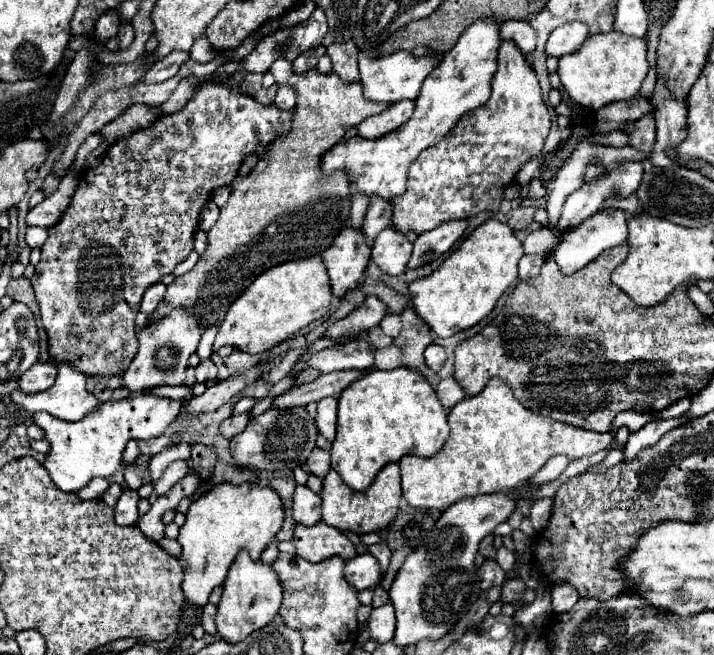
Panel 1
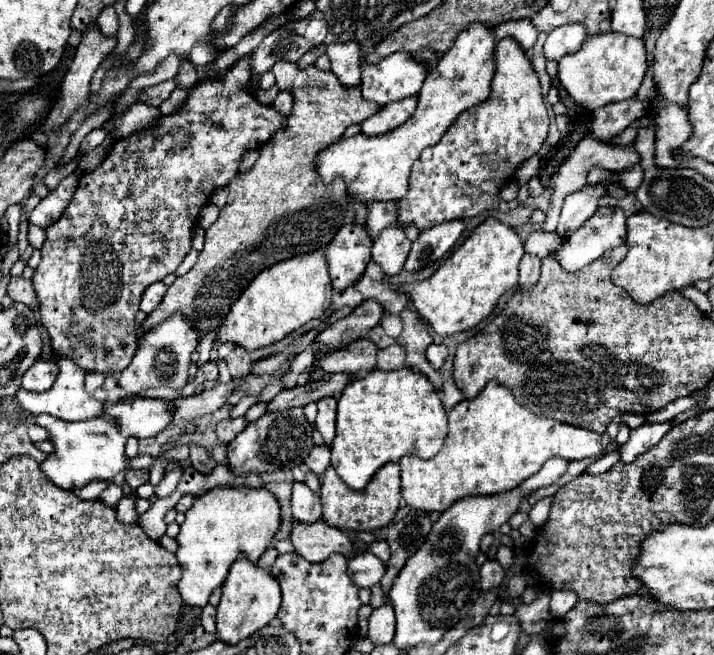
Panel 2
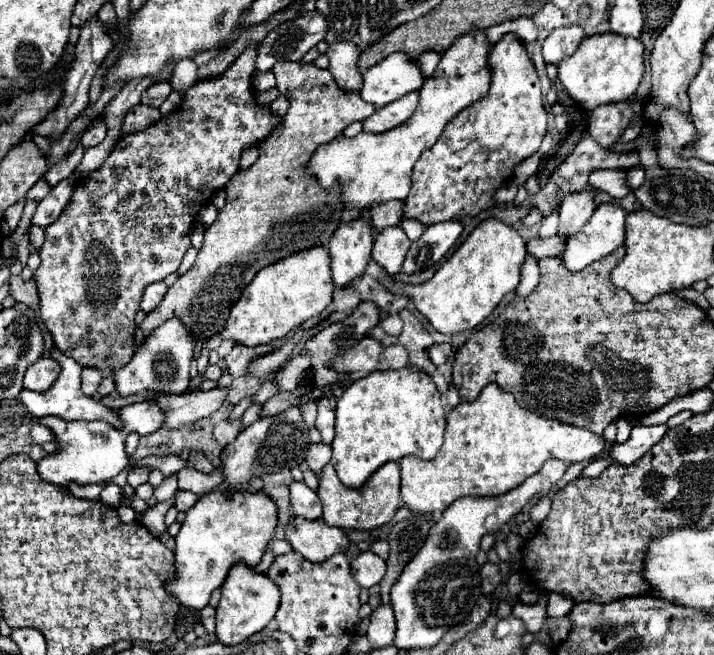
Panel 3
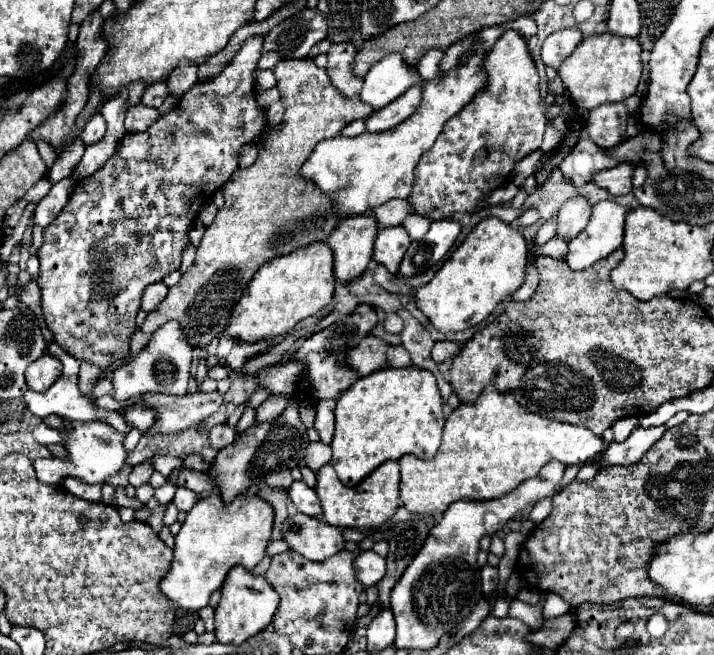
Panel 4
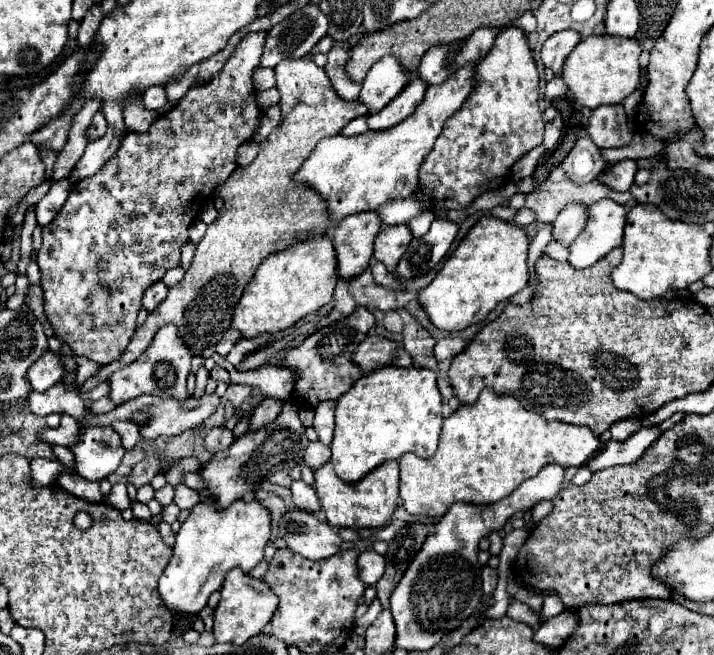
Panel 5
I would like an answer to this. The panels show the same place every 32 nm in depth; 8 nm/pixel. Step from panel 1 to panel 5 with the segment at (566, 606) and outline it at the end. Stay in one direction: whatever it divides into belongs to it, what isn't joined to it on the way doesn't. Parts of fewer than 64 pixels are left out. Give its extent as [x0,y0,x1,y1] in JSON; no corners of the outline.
[542,594,566,618]

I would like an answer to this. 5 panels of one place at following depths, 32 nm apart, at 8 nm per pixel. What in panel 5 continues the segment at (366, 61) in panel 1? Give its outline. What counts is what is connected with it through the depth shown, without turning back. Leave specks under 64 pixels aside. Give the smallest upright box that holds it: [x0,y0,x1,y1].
[360,56,410,114]

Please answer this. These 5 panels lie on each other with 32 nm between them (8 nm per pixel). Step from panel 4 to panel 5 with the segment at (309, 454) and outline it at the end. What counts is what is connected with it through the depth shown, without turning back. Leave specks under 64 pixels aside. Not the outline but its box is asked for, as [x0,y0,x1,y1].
[304,440,330,470]

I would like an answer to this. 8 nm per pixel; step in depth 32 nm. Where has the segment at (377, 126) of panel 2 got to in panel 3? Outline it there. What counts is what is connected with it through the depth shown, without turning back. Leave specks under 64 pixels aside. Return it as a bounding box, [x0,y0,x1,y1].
[364,92,420,134]

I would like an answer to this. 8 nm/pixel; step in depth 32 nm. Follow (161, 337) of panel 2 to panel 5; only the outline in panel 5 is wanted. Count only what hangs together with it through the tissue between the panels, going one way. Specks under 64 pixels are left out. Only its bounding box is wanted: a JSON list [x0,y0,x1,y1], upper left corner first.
[110,324,192,406]

